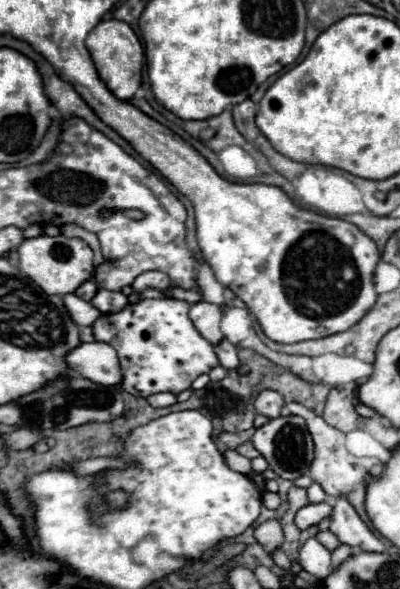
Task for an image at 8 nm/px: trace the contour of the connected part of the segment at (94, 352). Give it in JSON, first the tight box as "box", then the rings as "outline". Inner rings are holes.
{"box":[64,342,122,386],"outline":[[[82,342],[74,350],[70,350],[64,360],[68,368],[102,386],[114,386],[122,380],[116,350],[112,346],[106,346],[104,342]]]}

